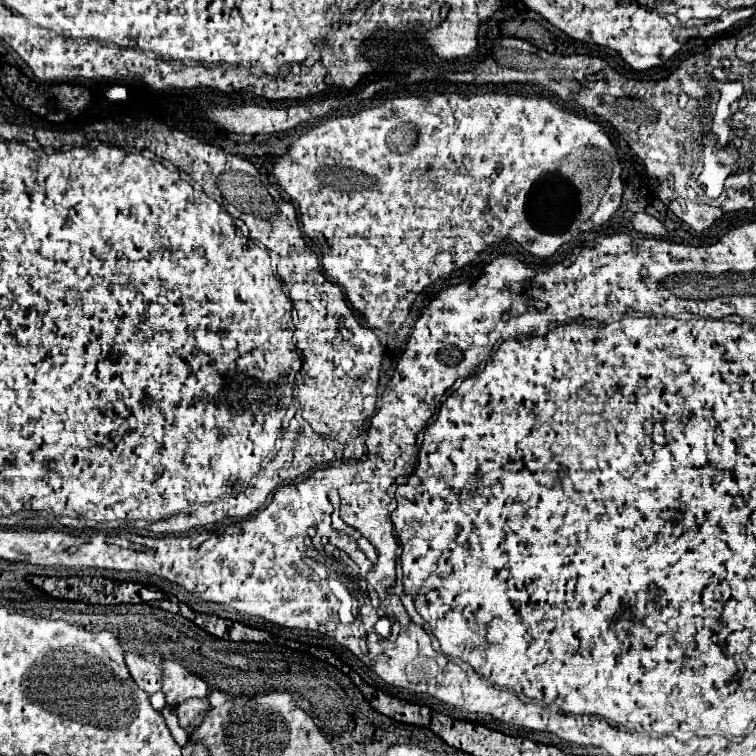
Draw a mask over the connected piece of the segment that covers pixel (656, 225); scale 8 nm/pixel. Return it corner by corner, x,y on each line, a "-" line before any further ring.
635,213
631,217
631,223
641,233
655,235
655,237
665,237
667,235
667,229
663,227
663,223
659,219
655,219
653,215
649,215
649,213

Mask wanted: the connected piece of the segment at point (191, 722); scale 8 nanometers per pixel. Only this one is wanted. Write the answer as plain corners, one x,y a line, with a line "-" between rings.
201,697
201,699
187,699
181,705
175,707
175,713
179,717
179,725
193,735
193,731
199,727
201,719
211,711
211,703
209,697

